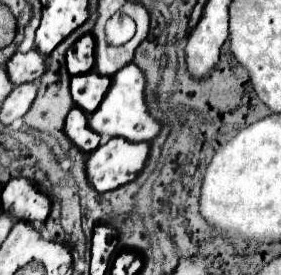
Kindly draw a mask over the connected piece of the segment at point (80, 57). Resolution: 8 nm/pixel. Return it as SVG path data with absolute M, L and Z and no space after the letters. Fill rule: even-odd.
M90 33L82 35L66 53L66 65L70 75L88 73L94 65L94 37Z

